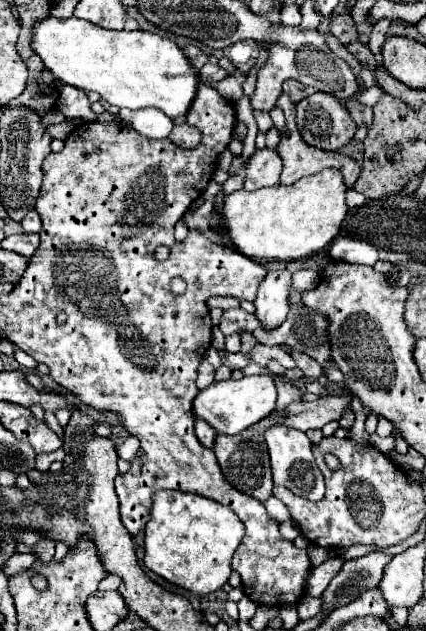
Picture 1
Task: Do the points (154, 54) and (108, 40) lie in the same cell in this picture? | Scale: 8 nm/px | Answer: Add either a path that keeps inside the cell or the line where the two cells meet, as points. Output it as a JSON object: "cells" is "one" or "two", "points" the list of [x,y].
{"cells":"one","points":[[130,53]]}

